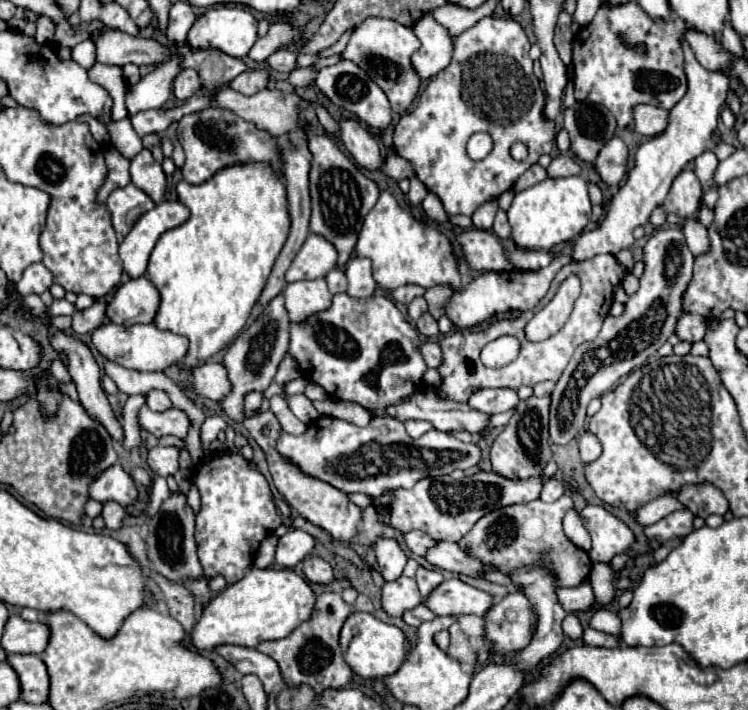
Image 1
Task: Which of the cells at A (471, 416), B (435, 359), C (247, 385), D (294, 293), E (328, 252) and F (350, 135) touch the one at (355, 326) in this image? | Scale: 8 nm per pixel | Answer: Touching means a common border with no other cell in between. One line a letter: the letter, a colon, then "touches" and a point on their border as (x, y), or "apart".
A: touches (400, 401)
B: touches (421, 354)
C: touches (289, 337)
D: touches (315, 312)
E: apart
F: apart

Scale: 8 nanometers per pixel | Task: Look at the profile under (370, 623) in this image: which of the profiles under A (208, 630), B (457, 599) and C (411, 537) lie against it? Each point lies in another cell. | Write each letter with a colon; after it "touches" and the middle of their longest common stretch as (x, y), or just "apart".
A: apart
B: apart
C: apart

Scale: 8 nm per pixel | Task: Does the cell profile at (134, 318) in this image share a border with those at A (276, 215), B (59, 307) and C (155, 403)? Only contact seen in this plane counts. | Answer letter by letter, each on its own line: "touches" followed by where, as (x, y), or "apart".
A: touches (159, 295)
B: apart
C: apart

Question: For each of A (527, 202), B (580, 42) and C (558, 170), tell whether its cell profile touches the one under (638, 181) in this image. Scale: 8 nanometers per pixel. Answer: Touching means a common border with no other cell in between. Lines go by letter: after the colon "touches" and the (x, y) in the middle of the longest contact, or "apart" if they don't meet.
A: touches (580, 234)
B: touches (685, 76)
C: apart

